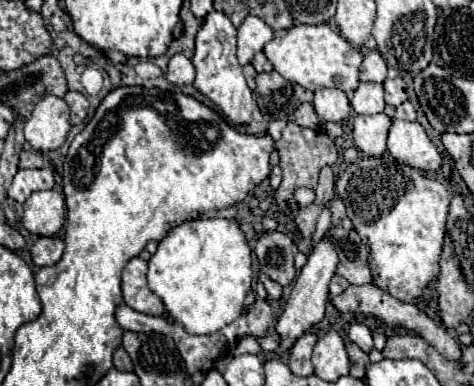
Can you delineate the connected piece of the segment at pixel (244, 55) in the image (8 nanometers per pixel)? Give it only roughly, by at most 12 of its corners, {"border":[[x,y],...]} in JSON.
{"border":[[259,16],[239,26],[237,58],[245,66],[273,38]]}

